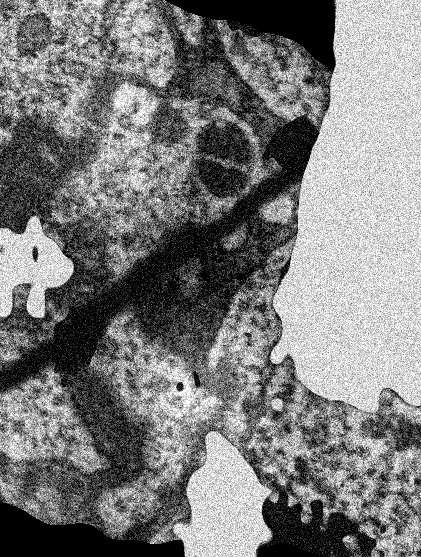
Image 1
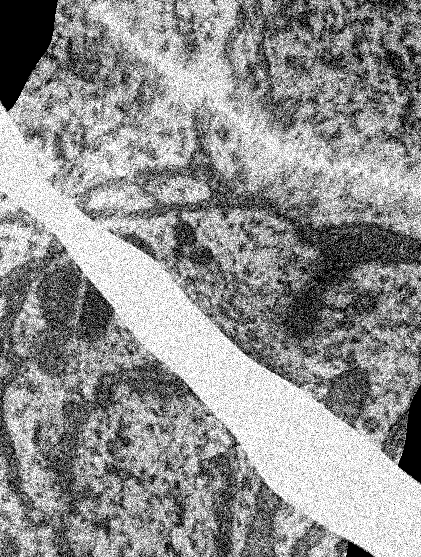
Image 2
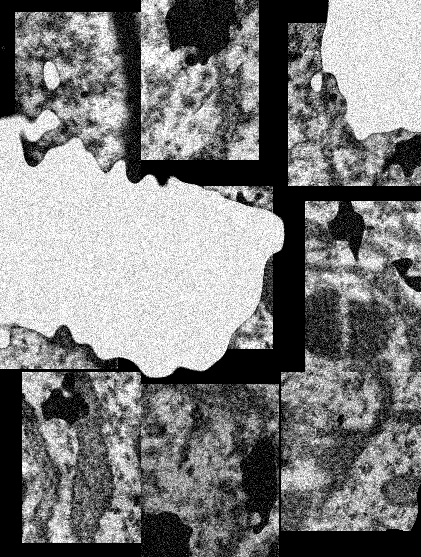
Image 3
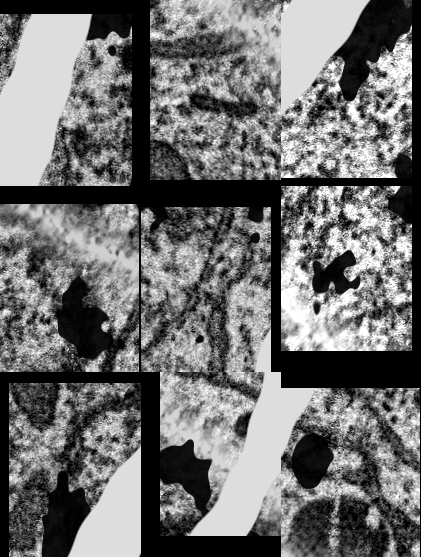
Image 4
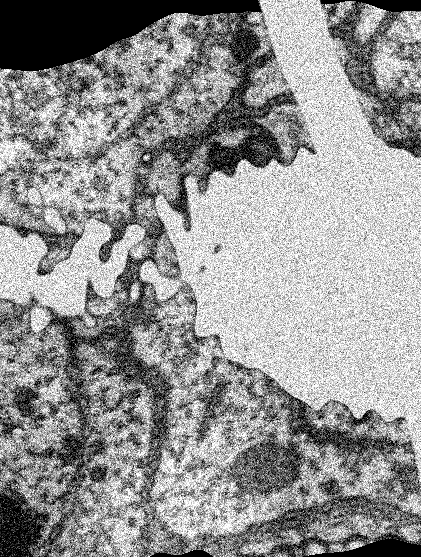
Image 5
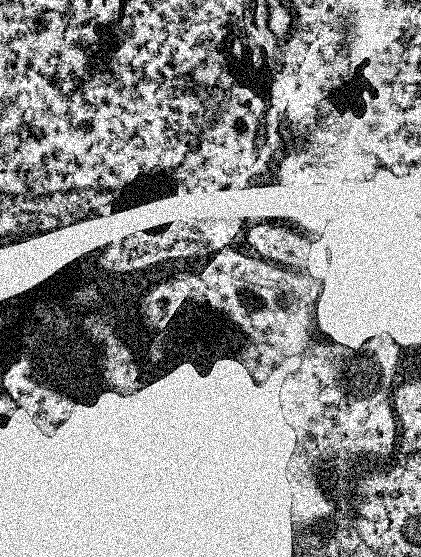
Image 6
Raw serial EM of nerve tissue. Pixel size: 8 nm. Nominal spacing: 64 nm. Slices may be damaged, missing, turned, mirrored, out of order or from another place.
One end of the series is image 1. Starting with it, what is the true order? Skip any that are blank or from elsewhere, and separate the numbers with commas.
1, 6, 3, 2, 4, 5

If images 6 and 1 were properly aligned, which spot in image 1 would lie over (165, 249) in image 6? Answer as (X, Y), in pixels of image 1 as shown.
(233, 323)

